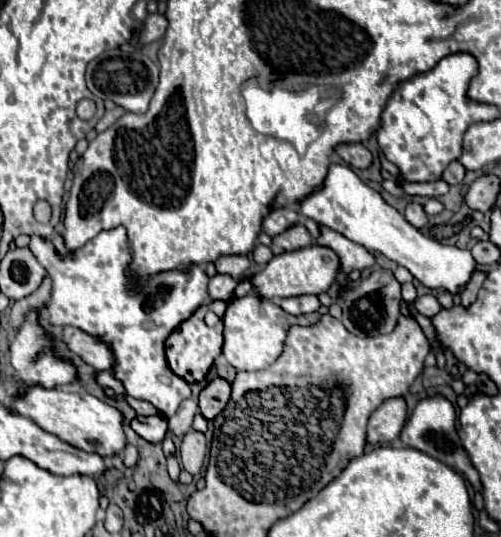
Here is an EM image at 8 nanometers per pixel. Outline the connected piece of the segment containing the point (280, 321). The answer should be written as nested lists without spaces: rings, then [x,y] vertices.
[[[250,292],[244,298],[234,298],[226,308],[226,314],[222,318],[224,322],[222,352],[236,370],[248,370],[248,372],[264,370],[270,364],[274,364],[282,354],[286,334],[292,326],[310,326],[310,324],[316,324],[318,320],[320,320],[318,312],[310,316],[286,316],[282,308],[278,308],[270,300],[258,300],[258,296]]]

